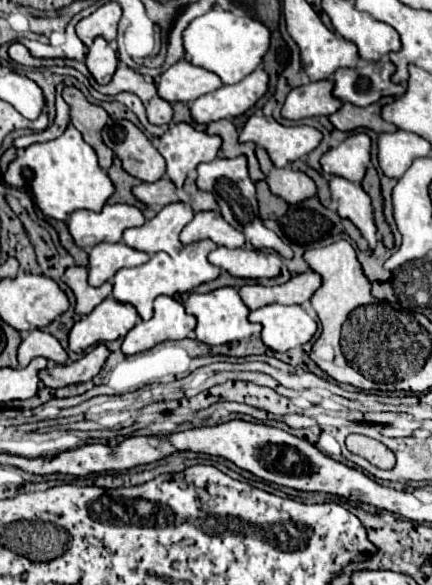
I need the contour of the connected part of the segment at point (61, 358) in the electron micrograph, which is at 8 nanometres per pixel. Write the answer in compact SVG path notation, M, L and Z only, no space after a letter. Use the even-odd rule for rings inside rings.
M40 329L30 331L18 347L20 367L26 367L34 357L46 357L46 359L52 359L54 363L66 363L68 361L68 355L62 349L62 345L58 343L58 339L52 337L50 333L40 331Z

